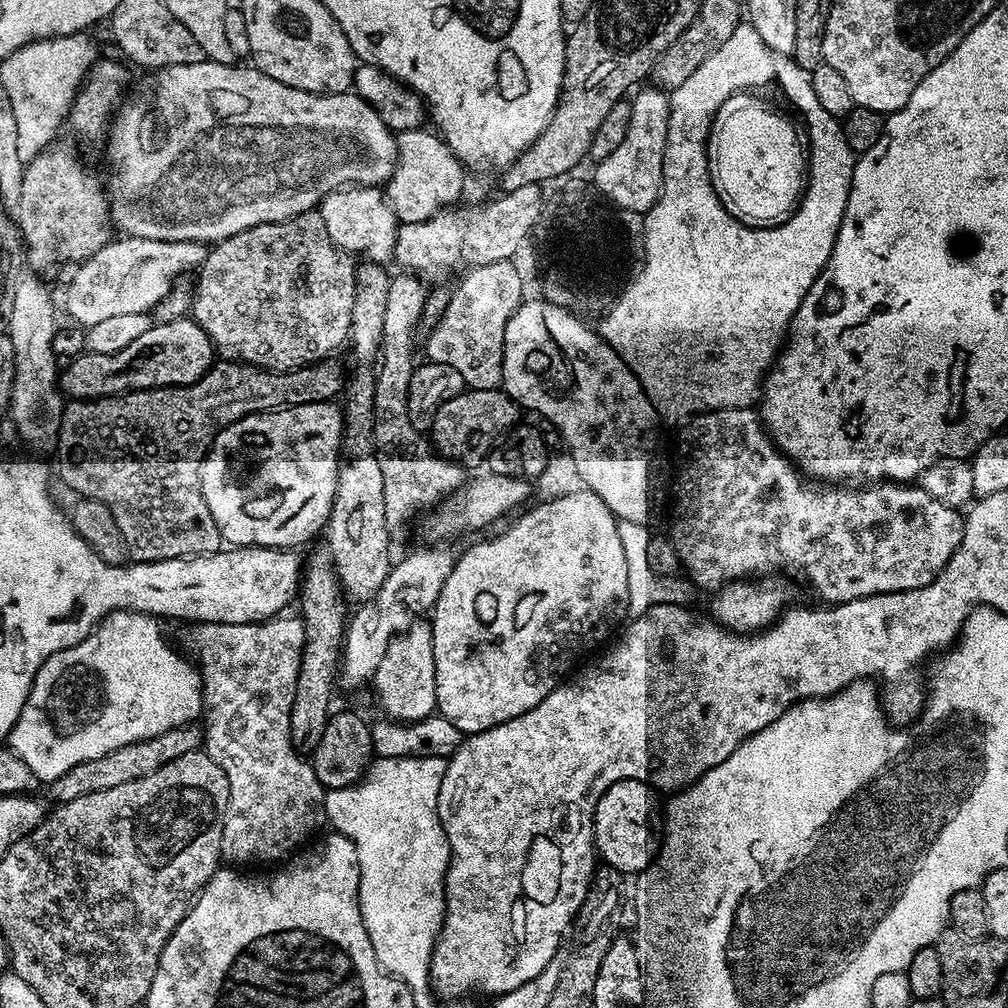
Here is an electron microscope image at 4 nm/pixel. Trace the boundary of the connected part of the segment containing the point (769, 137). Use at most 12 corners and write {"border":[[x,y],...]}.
{"border":[[747,92],[708,132],[708,176],[741,224],[772,226],[806,187],[797,125]]}

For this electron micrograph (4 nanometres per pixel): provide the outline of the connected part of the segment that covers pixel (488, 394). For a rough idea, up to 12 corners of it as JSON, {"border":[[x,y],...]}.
{"border":[[500,388],[462,391],[436,412],[435,451],[483,465],[517,423]]}

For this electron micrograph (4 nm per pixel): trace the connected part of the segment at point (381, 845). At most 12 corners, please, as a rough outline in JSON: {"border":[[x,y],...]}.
{"border":[[442,757],[373,759],[324,794],[354,842],[385,973],[434,1000],[452,851]]}

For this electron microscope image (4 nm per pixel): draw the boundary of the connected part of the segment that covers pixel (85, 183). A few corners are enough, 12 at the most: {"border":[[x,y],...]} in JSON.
{"border":[[66,145],[24,166],[14,219],[33,269],[113,239],[105,185]]}

